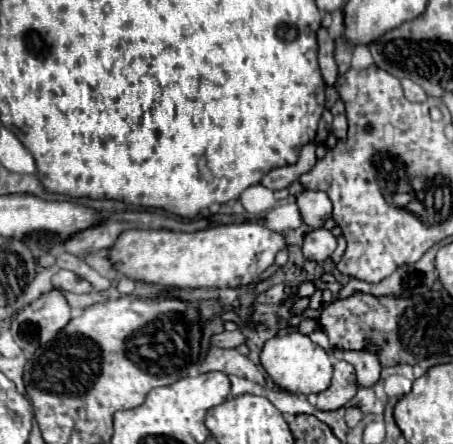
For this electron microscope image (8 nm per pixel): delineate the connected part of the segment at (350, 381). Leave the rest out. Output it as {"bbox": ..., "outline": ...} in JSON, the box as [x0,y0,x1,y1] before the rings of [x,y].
{"bbox":[316,360,358,412],"outline":[[[340,360],[334,364],[334,376],[332,376],[330,388],[318,394],[316,408],[324,412],[338,410],[346,406],[348,400],[354,398],[356,390],[358,390],[358,384],[356,384],[356,374],[354,374],[352,364]]]}

